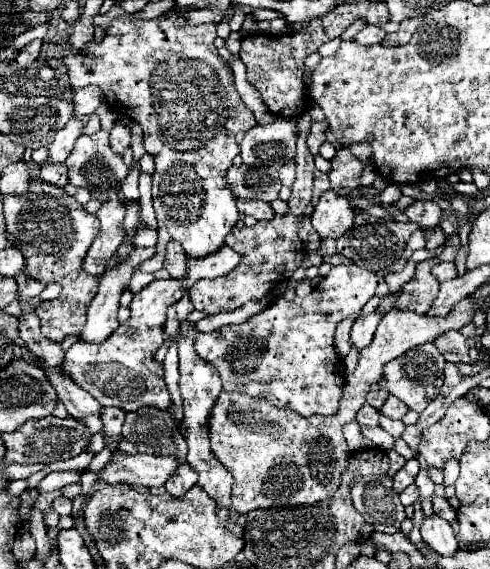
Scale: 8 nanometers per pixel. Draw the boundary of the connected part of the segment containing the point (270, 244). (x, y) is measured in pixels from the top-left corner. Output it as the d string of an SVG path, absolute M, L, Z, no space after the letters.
M303 140L303 150L299 150L295 164L297 164L297 178L295 178L295 184L291 186L293 192L287 202L289 214L285 214L285 216L275 214L273 220L258 221L253 228L243 228L243 230L233 228L229 232L229 238L225 238L227 246L245 254L245 262L241 262L241 266L237 266L237 270L229 272L226 276L213 278L213 280L197 280L191 286L191 300L195 304L195 310L203 310L207 314L231 312L249 300L261 298L277 282L289 278L289 274L301 266L301 262L305 258L305 250L303 250L303 242L297 238L299 216L305 214L305 208L311 200L313 170L315 170L313 156L309 154L305 140Z

